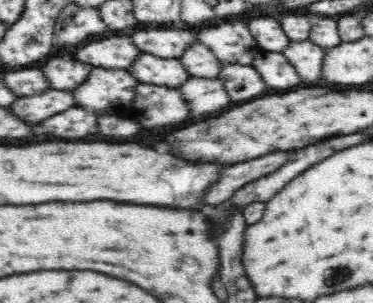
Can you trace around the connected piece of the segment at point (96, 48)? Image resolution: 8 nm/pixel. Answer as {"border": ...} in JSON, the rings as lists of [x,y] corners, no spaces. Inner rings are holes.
{"border":[[[106,37],[77,47],[76,55],[77,60],[93,63],[98,68],[129,69],[139,53],[127,37]]]}

